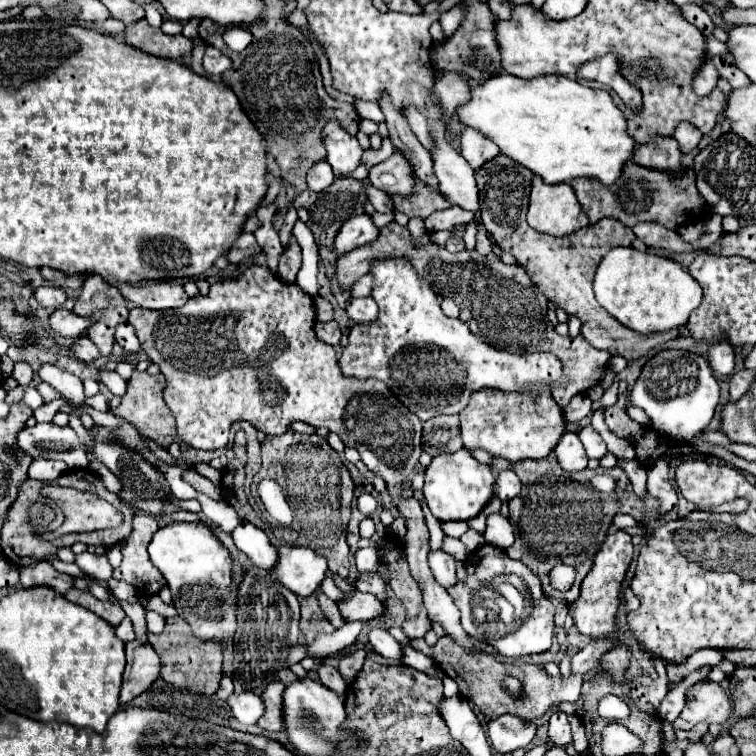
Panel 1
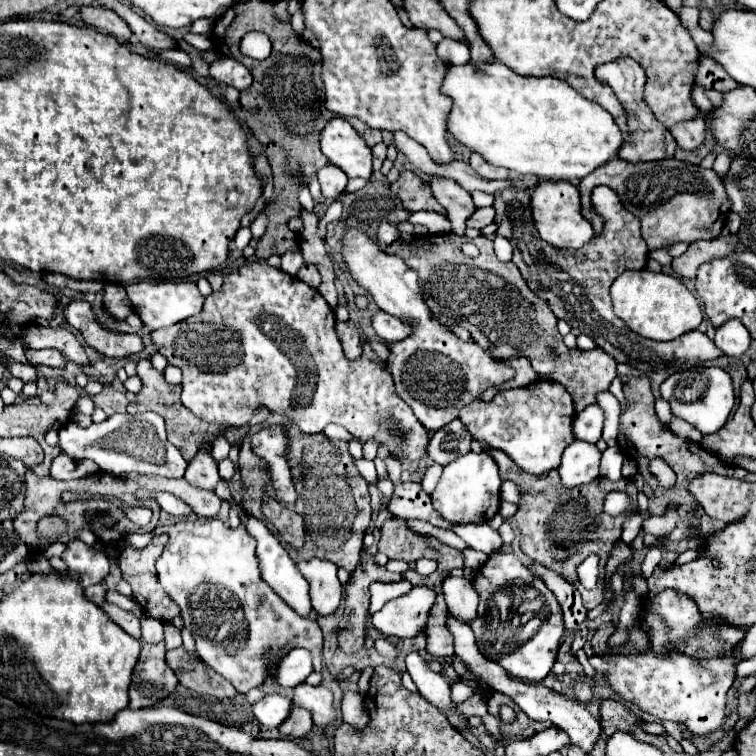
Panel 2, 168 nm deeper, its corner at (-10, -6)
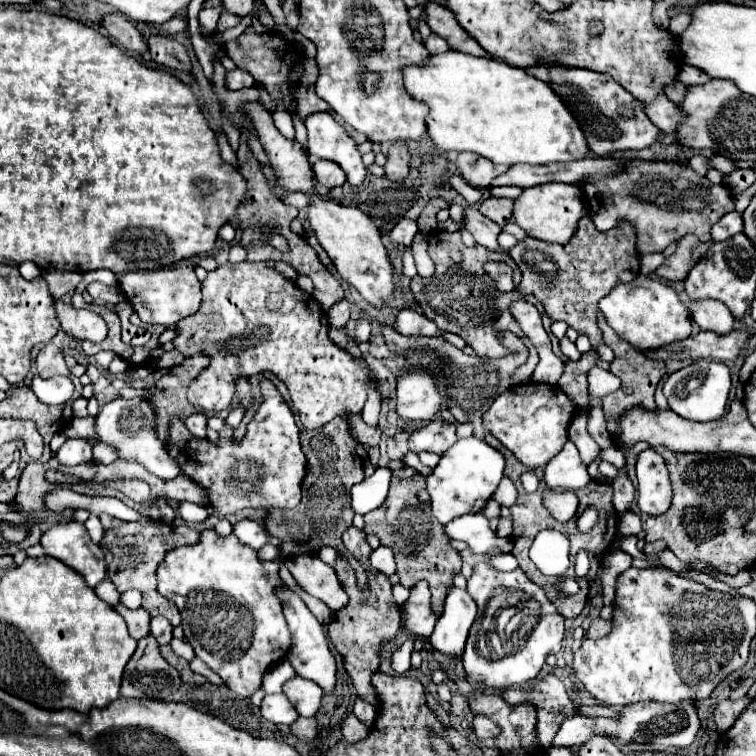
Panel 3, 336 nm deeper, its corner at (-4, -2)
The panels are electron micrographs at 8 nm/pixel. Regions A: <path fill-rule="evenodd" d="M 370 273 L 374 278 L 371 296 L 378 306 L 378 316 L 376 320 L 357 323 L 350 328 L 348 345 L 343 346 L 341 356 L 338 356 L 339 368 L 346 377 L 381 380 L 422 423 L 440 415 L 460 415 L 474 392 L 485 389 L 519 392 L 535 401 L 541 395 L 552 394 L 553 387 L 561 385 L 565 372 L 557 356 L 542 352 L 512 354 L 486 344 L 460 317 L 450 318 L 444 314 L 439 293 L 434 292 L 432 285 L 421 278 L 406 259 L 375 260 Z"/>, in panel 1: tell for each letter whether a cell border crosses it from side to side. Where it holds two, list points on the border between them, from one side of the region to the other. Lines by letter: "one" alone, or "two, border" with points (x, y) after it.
A: one

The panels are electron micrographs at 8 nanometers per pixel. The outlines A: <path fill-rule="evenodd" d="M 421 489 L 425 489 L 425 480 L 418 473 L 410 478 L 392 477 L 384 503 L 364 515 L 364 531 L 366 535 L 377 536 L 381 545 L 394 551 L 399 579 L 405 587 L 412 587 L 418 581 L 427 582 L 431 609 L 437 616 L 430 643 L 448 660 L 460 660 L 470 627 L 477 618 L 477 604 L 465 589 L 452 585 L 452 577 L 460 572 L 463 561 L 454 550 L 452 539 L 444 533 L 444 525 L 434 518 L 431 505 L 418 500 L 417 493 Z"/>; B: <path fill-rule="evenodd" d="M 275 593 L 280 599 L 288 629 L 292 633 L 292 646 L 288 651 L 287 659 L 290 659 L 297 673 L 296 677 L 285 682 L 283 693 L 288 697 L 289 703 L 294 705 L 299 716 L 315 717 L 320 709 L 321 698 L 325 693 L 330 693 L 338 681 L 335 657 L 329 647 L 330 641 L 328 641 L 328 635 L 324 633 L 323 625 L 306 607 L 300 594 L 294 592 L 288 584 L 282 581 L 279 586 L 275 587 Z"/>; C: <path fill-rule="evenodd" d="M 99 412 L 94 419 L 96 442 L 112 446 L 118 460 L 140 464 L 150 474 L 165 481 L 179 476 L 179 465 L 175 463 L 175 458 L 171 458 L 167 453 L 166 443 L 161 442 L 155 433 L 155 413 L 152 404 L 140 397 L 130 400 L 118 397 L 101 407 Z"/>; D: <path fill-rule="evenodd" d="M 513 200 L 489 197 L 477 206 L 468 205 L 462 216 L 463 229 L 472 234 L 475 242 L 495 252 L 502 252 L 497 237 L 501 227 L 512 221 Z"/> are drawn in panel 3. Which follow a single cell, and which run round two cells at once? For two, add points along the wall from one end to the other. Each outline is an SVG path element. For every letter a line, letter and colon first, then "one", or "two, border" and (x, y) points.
A: two, border (451, 584), (446, 591), (442, 612), (437, 617)
B: two, border (297, 674), (312, 680), (324, 693)
C: one
D: two, border (476, 206), (481, 213), (500, 227)

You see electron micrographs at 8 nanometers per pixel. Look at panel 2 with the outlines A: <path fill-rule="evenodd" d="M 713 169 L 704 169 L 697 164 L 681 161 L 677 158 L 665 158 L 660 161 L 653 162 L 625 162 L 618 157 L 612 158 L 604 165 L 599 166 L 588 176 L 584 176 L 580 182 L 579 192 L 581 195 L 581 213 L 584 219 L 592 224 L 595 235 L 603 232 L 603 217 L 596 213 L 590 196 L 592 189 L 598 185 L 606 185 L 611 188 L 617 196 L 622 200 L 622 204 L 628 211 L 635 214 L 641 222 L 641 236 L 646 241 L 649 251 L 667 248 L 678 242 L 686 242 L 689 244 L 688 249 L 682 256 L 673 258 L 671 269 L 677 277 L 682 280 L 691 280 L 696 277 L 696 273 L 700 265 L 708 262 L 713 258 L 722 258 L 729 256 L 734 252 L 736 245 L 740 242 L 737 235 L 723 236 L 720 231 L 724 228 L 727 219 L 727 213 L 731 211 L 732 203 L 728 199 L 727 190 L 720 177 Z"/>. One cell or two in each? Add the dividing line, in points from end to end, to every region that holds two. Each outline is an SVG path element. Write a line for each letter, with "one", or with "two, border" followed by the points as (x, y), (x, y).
A: two, border (720, 235), (698, 239), (689, 245)

